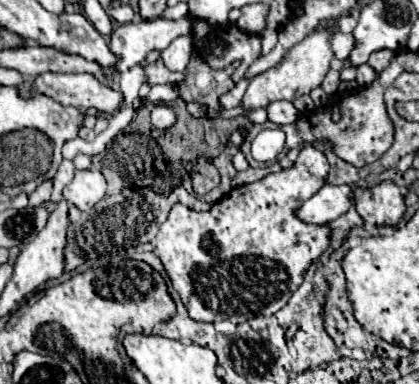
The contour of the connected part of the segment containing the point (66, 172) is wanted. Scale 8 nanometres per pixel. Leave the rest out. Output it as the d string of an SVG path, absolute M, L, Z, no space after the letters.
M64 160L64 162L60 164L58 174L56 174L56 178L54 178L54 190L52 190L52 202L54 202L54 204L62 198L62 188L72 182L74 172L76 172L76 168L74 168L74 164L72 164L70 160Z

